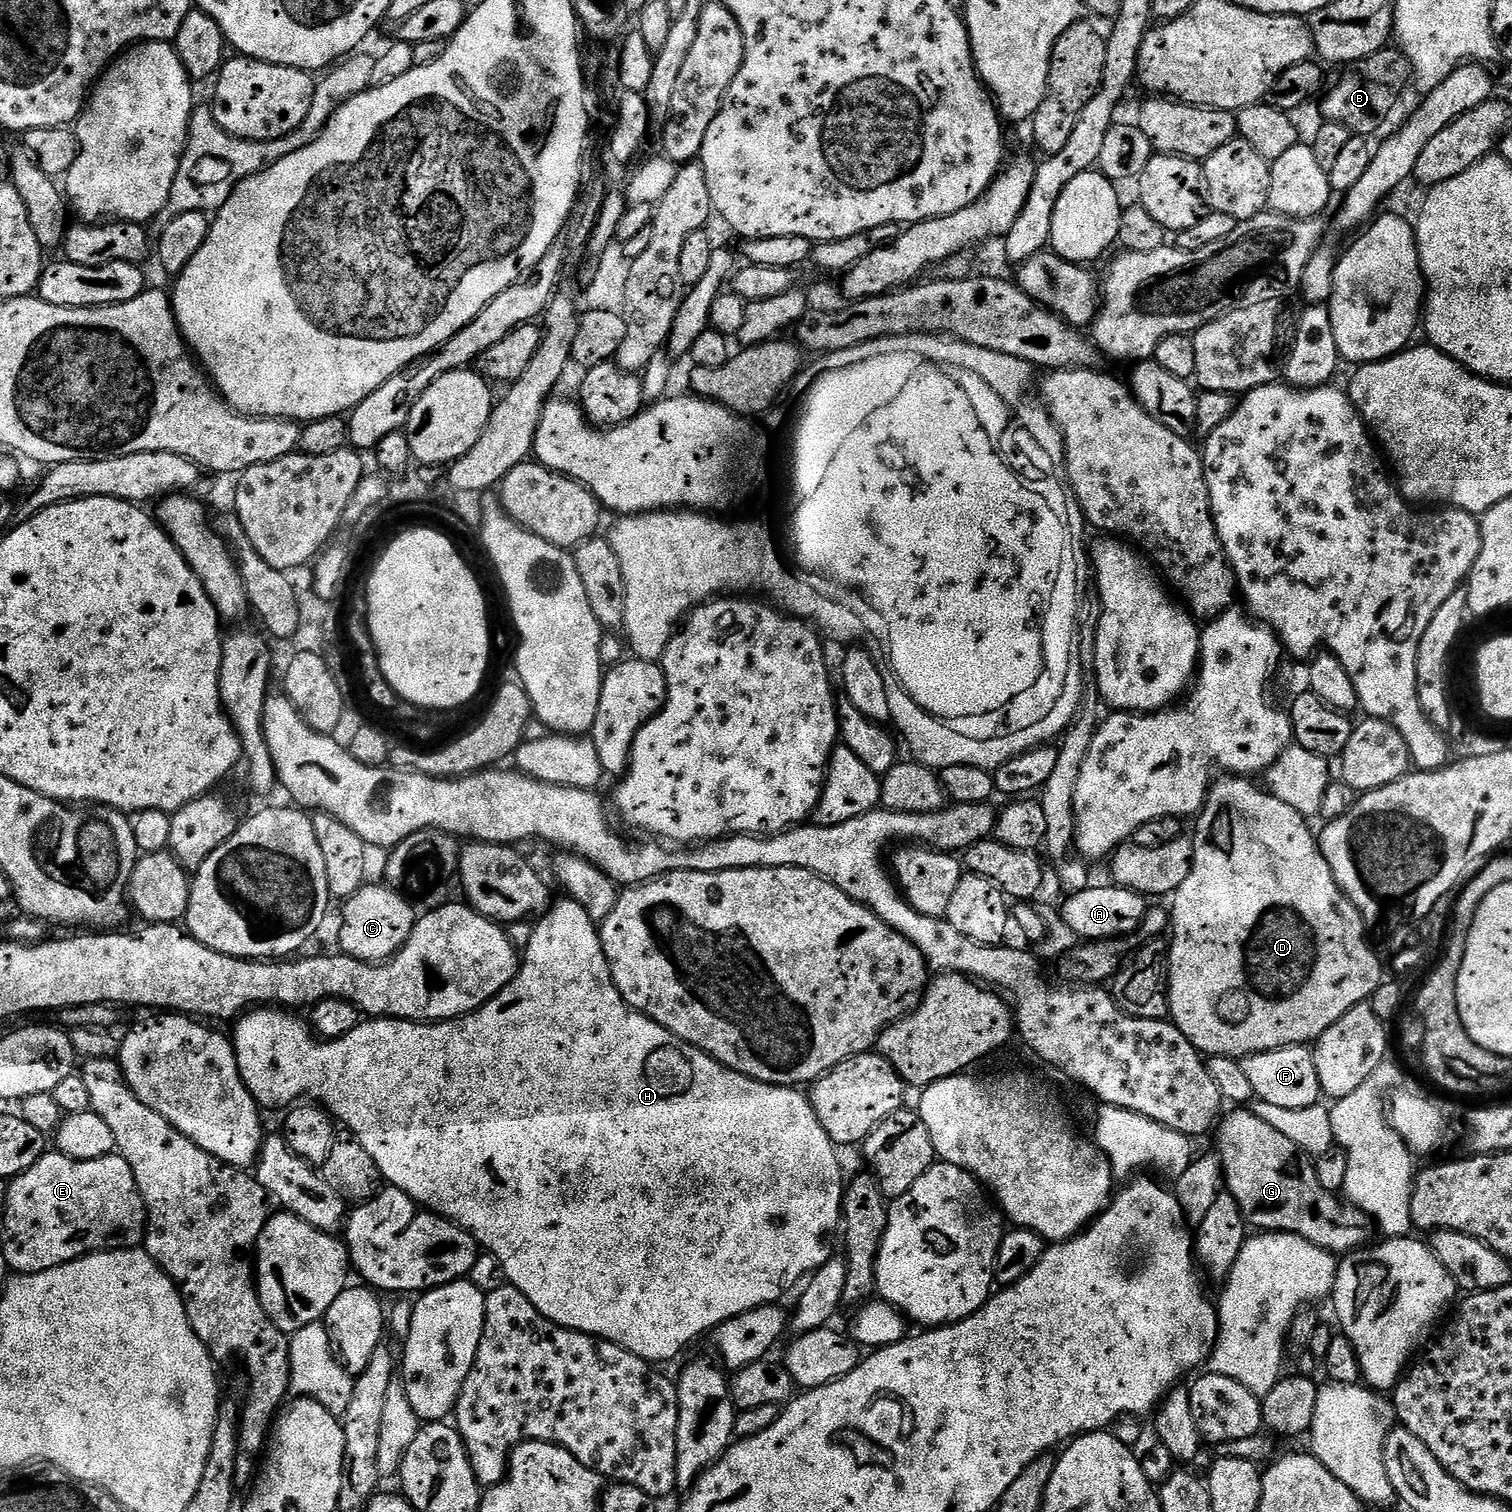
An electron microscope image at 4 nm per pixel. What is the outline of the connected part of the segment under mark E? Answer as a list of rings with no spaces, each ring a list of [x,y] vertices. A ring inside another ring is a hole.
[[[49,1151],[38,1162],[34,1162],[34,1166],[30,1166],[30,1170],[26,1170],[20,1176],[11,1177],[8,1184],[6,1206],[2,1210],[2,1216],[4,1216],[4,1248],[2,1248],[2,1255],[6,1258],[9,1269],[16,1274],[50,1270],[54,1266],[62,1266],[71,1260],[88,1256],[91,1252],[120,1250],[123,1248],[132,1250],[137,1246],[143,1245],[146,1235],[146,1213],[144,1203],[140,1197],[140,1191],[134,1182],[134,1174],[130,1170],[130,1166],[119,1154],[94,1158],[93,1160],[71,1160],[69,1156],[63,1156],[61,1152]]]

